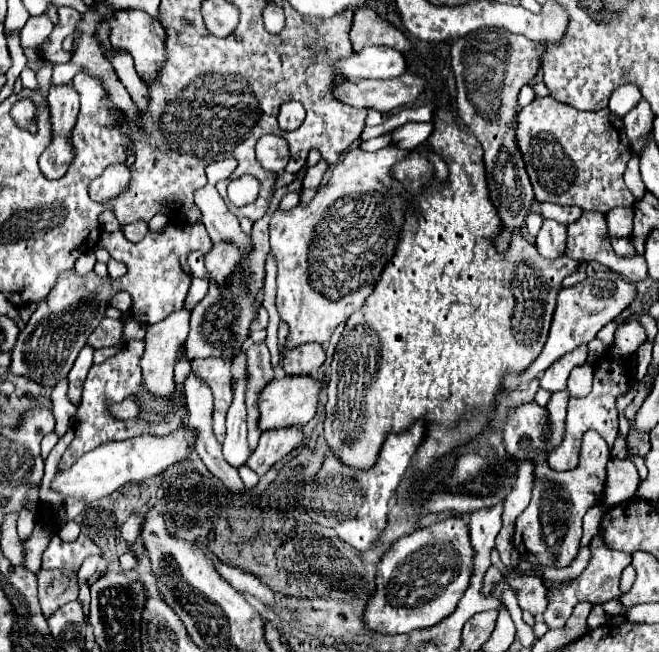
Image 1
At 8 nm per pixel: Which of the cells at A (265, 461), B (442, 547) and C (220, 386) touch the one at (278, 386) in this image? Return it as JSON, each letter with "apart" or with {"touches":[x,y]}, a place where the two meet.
{"A":{"touches":[281,427]},"B":"apart","C":"apart"}

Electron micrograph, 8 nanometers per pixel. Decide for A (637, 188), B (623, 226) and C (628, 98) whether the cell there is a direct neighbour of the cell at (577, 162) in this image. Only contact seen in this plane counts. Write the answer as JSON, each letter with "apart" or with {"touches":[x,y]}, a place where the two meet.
{"A":{"touches":[624,181]},"B":{"touches":[620,206]},"C":{"touches":[614,113]}}

